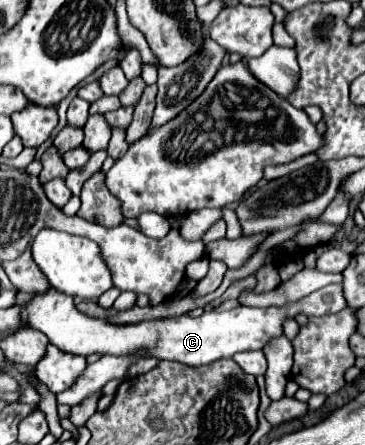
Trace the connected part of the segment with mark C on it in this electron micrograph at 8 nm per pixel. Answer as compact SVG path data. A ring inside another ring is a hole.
M329 284L297 302L289 302L283 306L269 308L253 308L253 306L237 306L229 312L203 312L199 318L191 316L175 316L163 320L147 320L131 326L117 326L105 320L89 318L81 314L73 298L55 292L37 294L29 304L25 304L25 316L29 316L29 326L43 332L51 344L55 344L63 352L89 356L93 352L101 354L129 354L137 348L147 348L151 356L161 360L175 360L189 366L205 366L209 362L231 358L237 352L245 350L261 350L273 338L283 336L283 324L297 314L305 316L325 316L343 310L345 298L341 284Z

